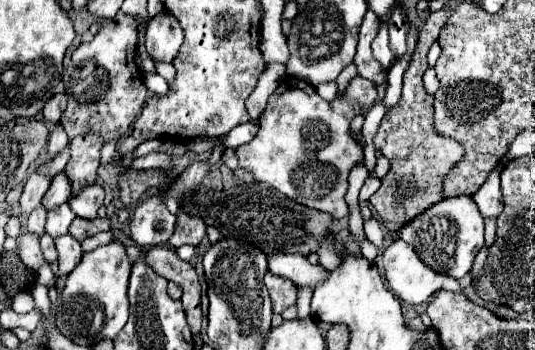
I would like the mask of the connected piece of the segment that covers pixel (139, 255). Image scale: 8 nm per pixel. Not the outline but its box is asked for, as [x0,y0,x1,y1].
[126,245,202,333]

